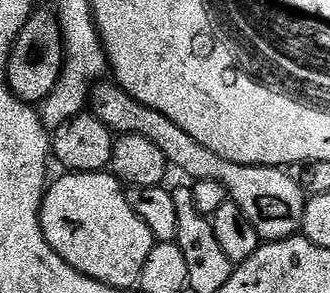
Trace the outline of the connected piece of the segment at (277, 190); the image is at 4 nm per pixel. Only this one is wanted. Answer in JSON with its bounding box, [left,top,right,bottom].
[89,82,305,243]

